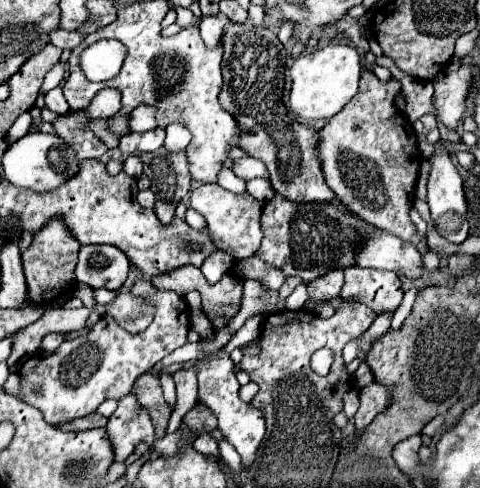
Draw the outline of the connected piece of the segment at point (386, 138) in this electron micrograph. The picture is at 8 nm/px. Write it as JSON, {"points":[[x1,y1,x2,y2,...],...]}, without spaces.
{"points":[[364,68,358,96,354,96,354,100,350,100,350,104,346,104,346,108,330,118,320,130,318,158,326,184,350,212,368,224,414,244,418,252,426,254,428,246,408,216,422,158,412,124,402,118,404,112,394,104,398,92,400,82,396,78,382,82,372,70]]}

